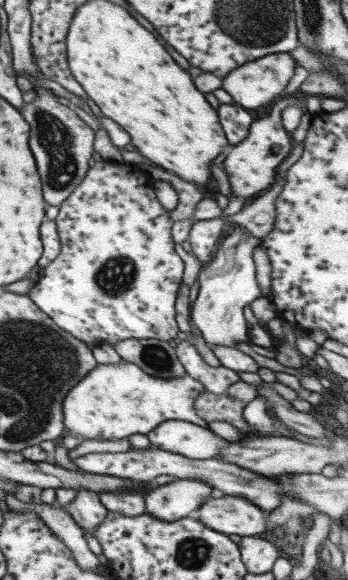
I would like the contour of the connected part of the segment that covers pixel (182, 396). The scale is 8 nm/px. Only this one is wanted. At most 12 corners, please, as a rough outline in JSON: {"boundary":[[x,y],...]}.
{"boundary":[[96,364],[62,402],[65,433],[123,441],[196,415],[188,374]]}

